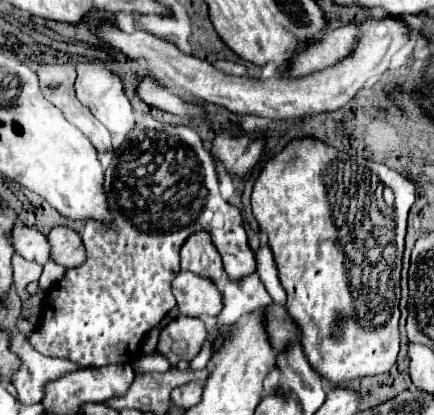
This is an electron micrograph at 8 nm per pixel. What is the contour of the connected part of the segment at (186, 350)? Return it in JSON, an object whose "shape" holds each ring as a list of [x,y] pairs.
{"shape":[[[179,314],[161,330],[157,350],[171,362],[171,368],[177,368],[179,360],[191,362],[199,354],[205,340],[205,324],[199,318]]]}

